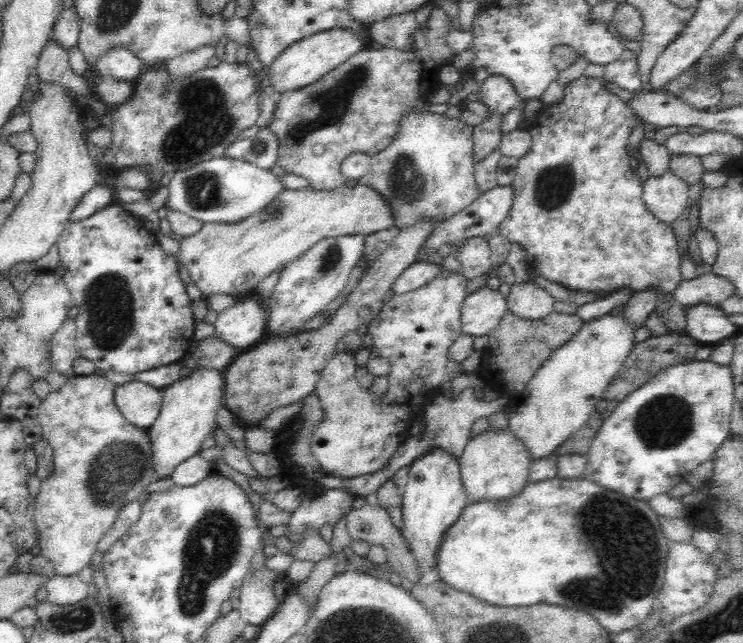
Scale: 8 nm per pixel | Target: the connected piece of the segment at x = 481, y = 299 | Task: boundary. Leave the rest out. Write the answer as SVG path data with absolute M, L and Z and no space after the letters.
M488 286L468 293L461 308L462 332L473 337L492 332L507 311L507 304L499 291Z

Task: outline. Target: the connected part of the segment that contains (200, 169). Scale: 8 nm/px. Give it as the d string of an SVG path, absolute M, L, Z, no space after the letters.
M212 158L199 162L188 169L177 170L170 174L168 209L182 212L205 222L236 222L264 208L284 189L278 177L268 169L254 166L250 162L233 158Z

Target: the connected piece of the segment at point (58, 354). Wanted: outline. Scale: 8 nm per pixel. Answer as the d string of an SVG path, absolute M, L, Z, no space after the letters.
M75 319L64 320L61 327L51 336L50 363L52 370L72 377L74 359L79 356L76 346Z

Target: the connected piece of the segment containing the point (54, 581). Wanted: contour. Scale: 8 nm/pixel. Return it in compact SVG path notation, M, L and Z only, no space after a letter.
M56 575L45 585L48 591L48 602L54 606L66 606L77 603L89 596L89 586L80 576Z

